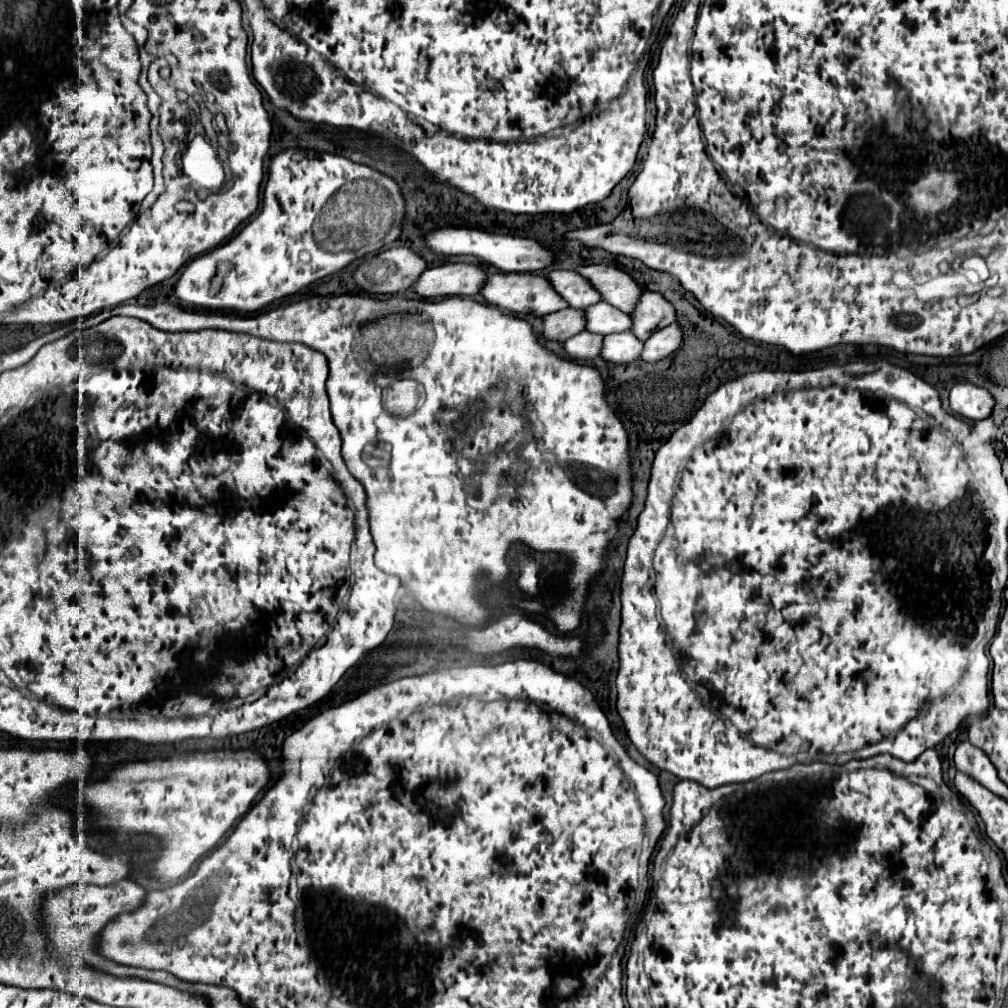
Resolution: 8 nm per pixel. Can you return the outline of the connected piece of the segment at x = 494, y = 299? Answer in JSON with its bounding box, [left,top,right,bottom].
[480,273,568,317]

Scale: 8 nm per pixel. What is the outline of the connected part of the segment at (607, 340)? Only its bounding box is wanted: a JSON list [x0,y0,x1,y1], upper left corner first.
[600,331,642,363]

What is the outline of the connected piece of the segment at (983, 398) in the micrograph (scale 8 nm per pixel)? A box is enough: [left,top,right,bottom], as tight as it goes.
[950,383,992,421]

